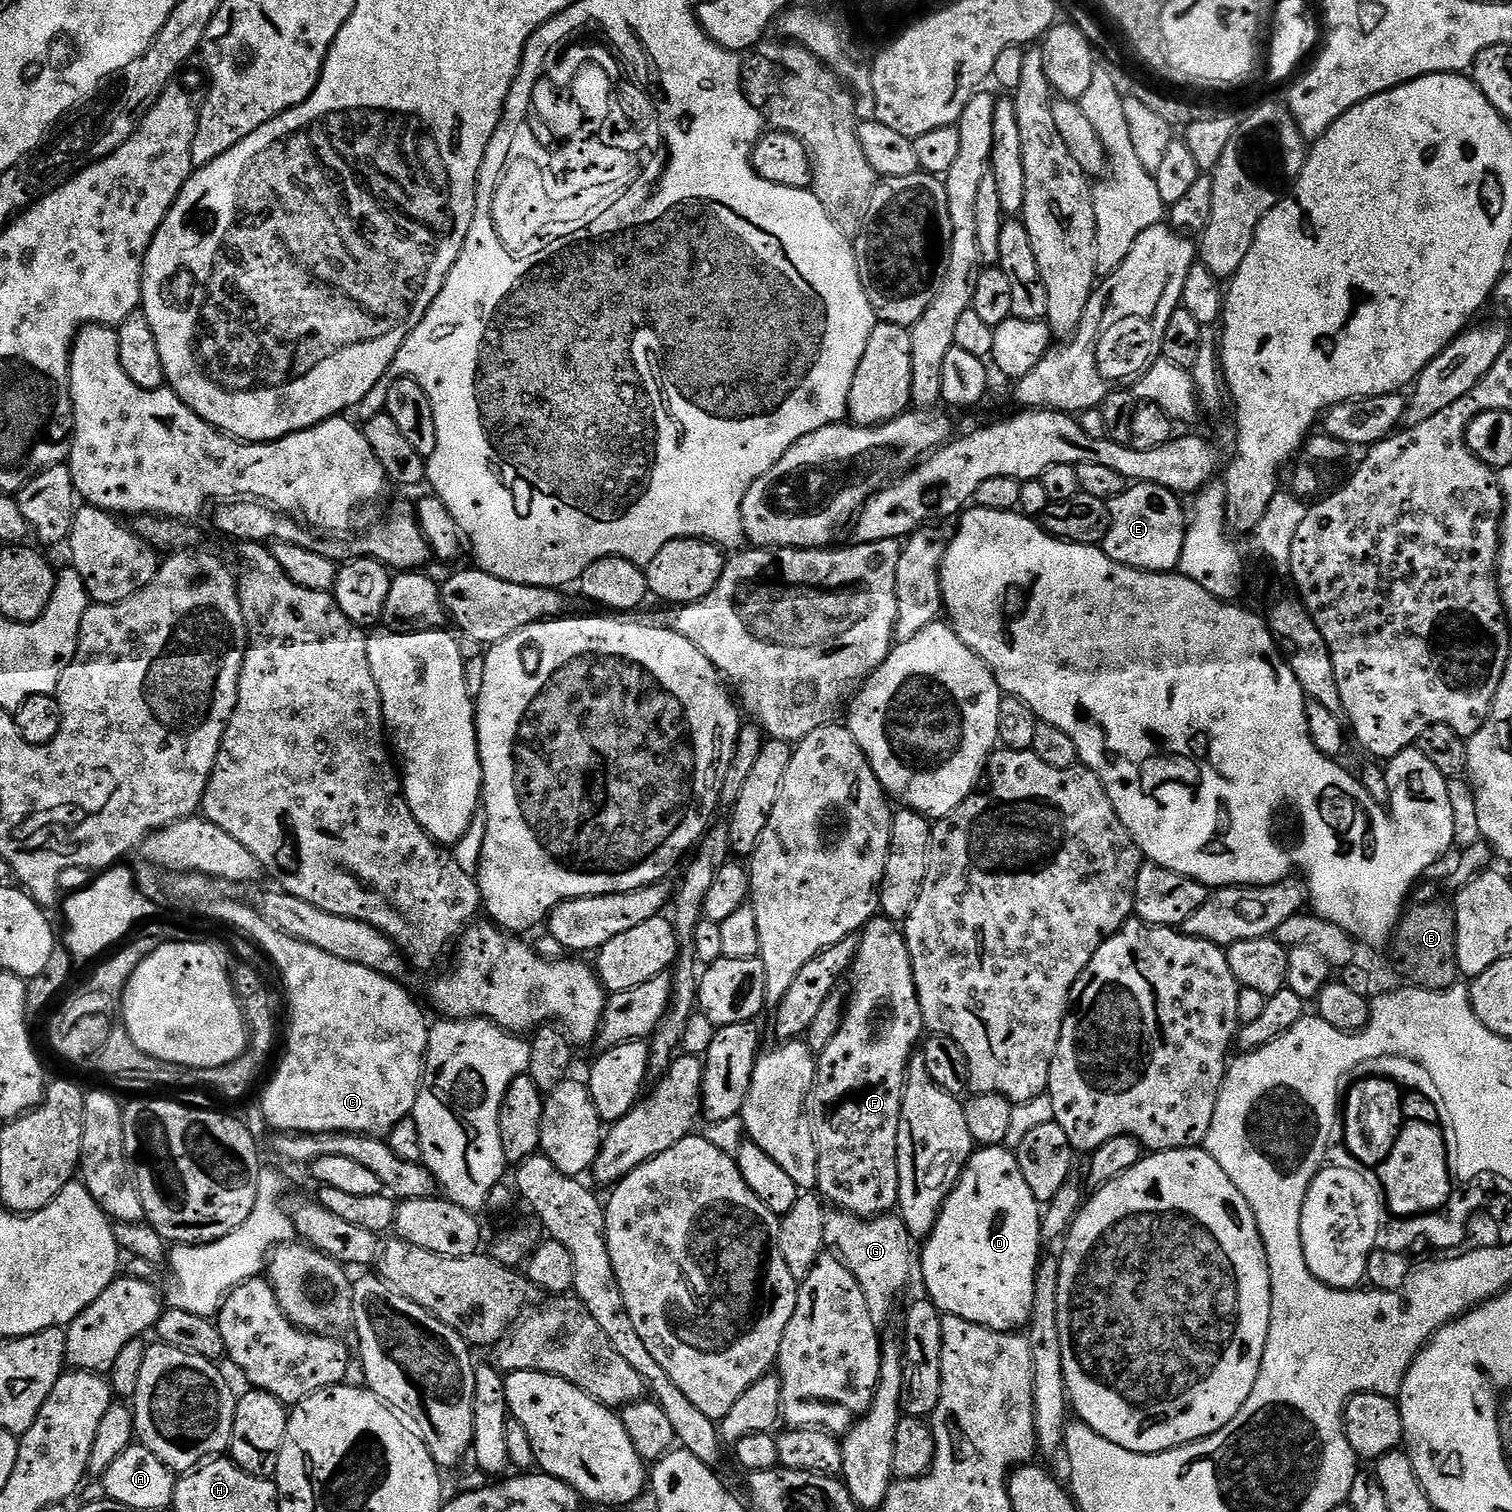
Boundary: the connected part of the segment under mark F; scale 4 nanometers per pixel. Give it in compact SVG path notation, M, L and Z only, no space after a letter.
M883 918L869 920L859 933L856 957L852 960L847 979L852 983L852 997L847 997L840 1029L829 1044L819 1049L807 1111L816 1151L815 1191L836 1207L833 1209L852 1218L871 1220L891 1213L897 1207L896 1139L904 1101L904 1082L908 1078L908 1063L914 1059L915 1052L912 1051L915 1048L917 1051L926 1032L903 931Z

